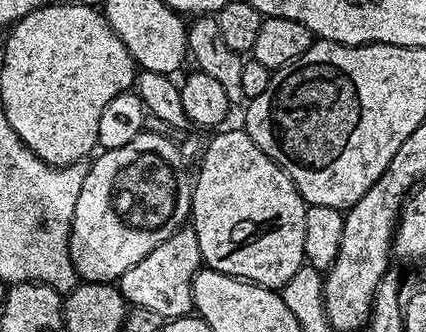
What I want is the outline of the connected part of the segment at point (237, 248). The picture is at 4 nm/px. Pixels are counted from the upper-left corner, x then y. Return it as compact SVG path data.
M242 128L227 129L219 133L207 145L203 162L199 165L199 177L194 178L191 190L190 224L201 247L203 265L216 269L230 277L251 281L278 290L289 283L295 272L305 265L305 215L308 204L295 190L291 176L279 166Z

